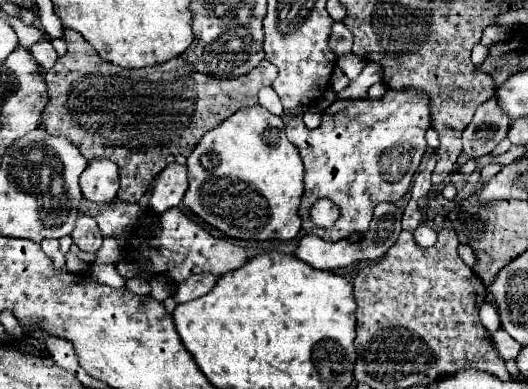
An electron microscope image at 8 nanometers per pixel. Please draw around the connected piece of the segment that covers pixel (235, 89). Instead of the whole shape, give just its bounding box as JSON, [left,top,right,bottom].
[41,29,277,203]

